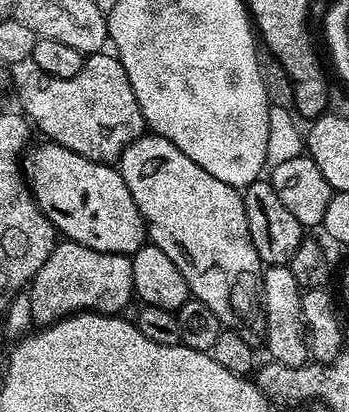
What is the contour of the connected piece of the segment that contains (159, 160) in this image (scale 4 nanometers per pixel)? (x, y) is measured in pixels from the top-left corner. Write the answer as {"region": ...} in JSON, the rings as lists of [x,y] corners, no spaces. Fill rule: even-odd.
{"region":[[[153,133],[139,135],[123,149],[120,156],[120,170],[124,177],[124,185],[128,185],[128,193],[132,193],[132,201],[136,201],[136,209],[140,209],[142,219],[146,223],[149,242],[153,246],[164,249],[164,253],[168,253],[168,257],[172,257],[176,269],[180,269],[180,273],[184,273],[184,281],[188,281],[191,296],[204,301],[204,305],[208,305],[208,309],[212,309],[212,313],[216,313],[223,328],[240,333],[240,337],[244,337],[244,341],[248,341],[248,345],[252,345],[256,349],[261,348],[266,341],[266,312],[262,309],[260,294],[264,264],[256,253],[256,245],[252,245],[252,233],[248,233],[248,217],[246,216],[246,206],[242,200],[242,191],[232,185],[224,185],[224,181],[212,177],[212,173],[204,173],[204,169],[200,169],[200,165],[196,165],[196,161],[192,161],[192,157],[184,157],[184,153],[180,153],[180,149],[176,149],[176,145],[172,145],[172,141]]]}

